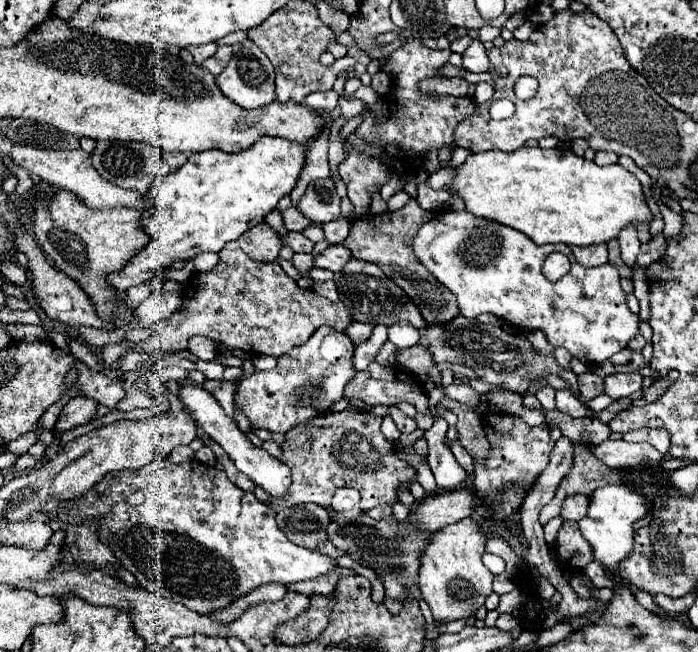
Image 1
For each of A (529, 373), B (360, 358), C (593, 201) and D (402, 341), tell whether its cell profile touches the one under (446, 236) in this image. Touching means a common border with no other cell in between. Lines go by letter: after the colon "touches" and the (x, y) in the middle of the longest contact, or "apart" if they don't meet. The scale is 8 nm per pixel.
A: touches (467, 316)
B: apart
C: touches (516, 229)
D: apart

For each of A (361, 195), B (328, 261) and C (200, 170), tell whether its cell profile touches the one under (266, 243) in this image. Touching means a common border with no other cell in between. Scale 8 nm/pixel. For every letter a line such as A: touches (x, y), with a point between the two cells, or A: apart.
A: apart
B: apart
C: touches (249, 229)

